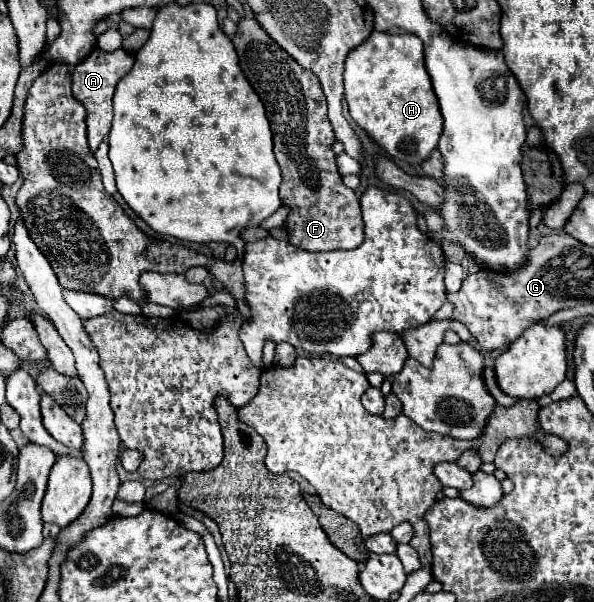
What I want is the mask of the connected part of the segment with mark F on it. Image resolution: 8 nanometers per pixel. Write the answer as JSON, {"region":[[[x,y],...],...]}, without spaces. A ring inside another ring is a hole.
{"region":[[[241,18],[231,42],[237,50],[241,70],[259,94],[271,122],[273,152],[283,172],[279,194],[283,206],[289,208],[283,224],[289,242],[309,252],[357,248],[365,240],[359,198],[343,184],[337,170],[335,154],[331,152],[335,136],[327,120],[327,100],[319,78],[299,66],[255,18]]]}

